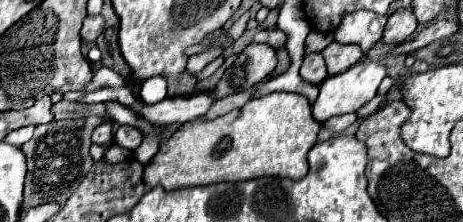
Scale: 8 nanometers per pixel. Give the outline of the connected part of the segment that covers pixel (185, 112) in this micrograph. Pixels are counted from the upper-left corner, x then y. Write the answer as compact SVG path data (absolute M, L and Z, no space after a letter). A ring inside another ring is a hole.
M130 86L116 88L116 102L134 110L142 118L146 118L152 124L158 126L170 126L170 124L184 124L192 118L200 118L208 112L208 108L214 104L214 98L206 92L196 92L190 96L174 96L164 98L158 104L146 104L142 98L138 98Z

